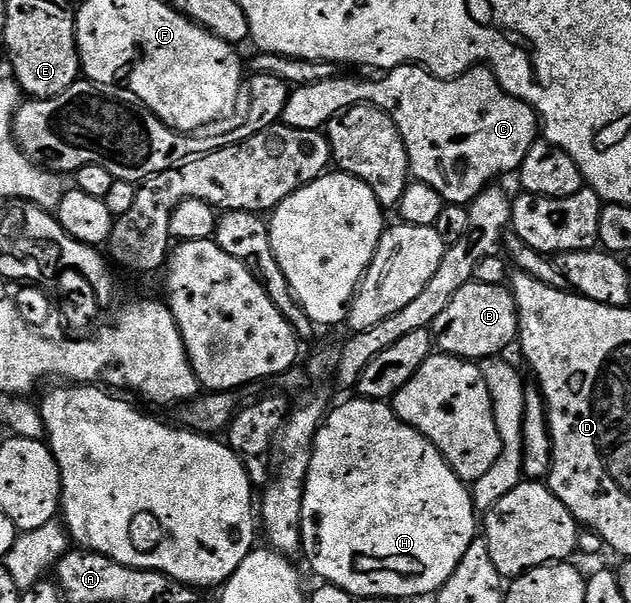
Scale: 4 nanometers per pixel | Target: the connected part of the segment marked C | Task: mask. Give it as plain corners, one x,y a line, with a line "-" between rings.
410,64
397,66
380,75
378,82
365,78
340,78
334,76
315,84
296,87
283,108
281,122
300,130
321,130
340,110
367,102
387,112
403,136
403,144
409,153
409,169
412,177
423,184
431,184
435,192
447,204
468,207
487,186
494,185
500,174
520,171
527,152
539,141
539,119
536,110
515,96
505,93
493,71
485,64
474,64
458,78
436,78
423,66

